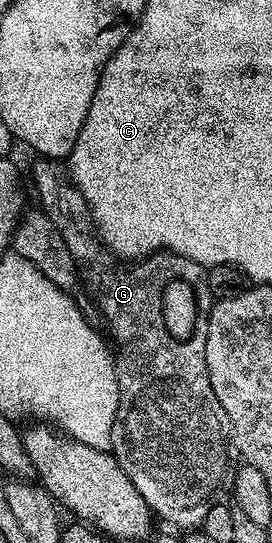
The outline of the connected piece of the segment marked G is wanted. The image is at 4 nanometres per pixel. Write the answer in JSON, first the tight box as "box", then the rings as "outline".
{"box":[32,159,232,527],"outline":[[[40,159],[37,160],[37,165],[32,169],[32,181],[36,184],[36,193],[40,196],[40,201],[38,201],[39,208],[43,209],[46,215],[50,215],[50,220],[54,222],[54,227],[58,227],[58,235],[62,235],[62,240],[66,243],[67,249],[70,250],[70,255],[74,259],[74,263],[76,264],[76,271],[79,277],[79,280],[82,282],[82,285],[85,285],[88,288],[88,293],[90,296],[96,300],[96,305],[100,308],[100,313],[104,316],[104,321],[108,324],[108,329],[112,332],[112,337],[116,340],[116,345],[120,348],[120,354],[117,352],[114,357],[114,364],[116,366],[116,378],[118,378],[118,387],[120,388],[120,394],[118,395],[118,411],[116,412],[116,418],[114,419],[114,427],[112,428],[112,447],[111,447],[111,454],[113,457],[116,458],[116,462],[120,465],[120,469],[127,475],[130,479],[130,483],[134,483],[134,487],[138,487],[138,495],[142,495],[142,499],[146,499],[146,503],[148,504],[148,508],[152,510],[153,514],[157,518],[160,517],[164,521],[169,521],[172,525],[192,525],[188,527],[200,527],[203,526],[204,520],[206,519],[206,511],[210,511],[210,507],[212,505],[217,504],[218,498],[216,497],[219,495],[220,492],[225,492],[226,489],[226,482],[229,480],[230,477],[230,469],[228,473],[228,449],[230,453],[230,442],[232,440],[232,428],[230,427],[230,419],[226,415],[226,411],[222,411],[222,403],[218,403],[218,395],[214,395],[214,387],[210,387],[210,379],[208,378],[208,372],[206,371],[206,331],[208,330],[208,317],[212,314],[212,307],[214,304],[214,298],[210,291],[210,287],[208,286],[208,274],[206,272],[205,266],[199,265],[198,263],[194,263],[190,259],[186,259],[182,255],[178,255],[175,251],[154,251],[149,257],[137,260],[135,263],[129,264],[132,265],[127,269],[126,266],[120,265],[124,264],[121,261],[121,258],[117,256],[115,252],[111,248],[106,247],[105,242],[101,240],[99,236],[94,232],[94,221],[93,218],[90,216],[90,210],[88,204],[86,203],[86,199],[80,194],[79,189],[76,188],[75,185],[72,184],[71,180],[65,179],[64,181],[60,178],[60,169],[55,160],[52,159]]]}

